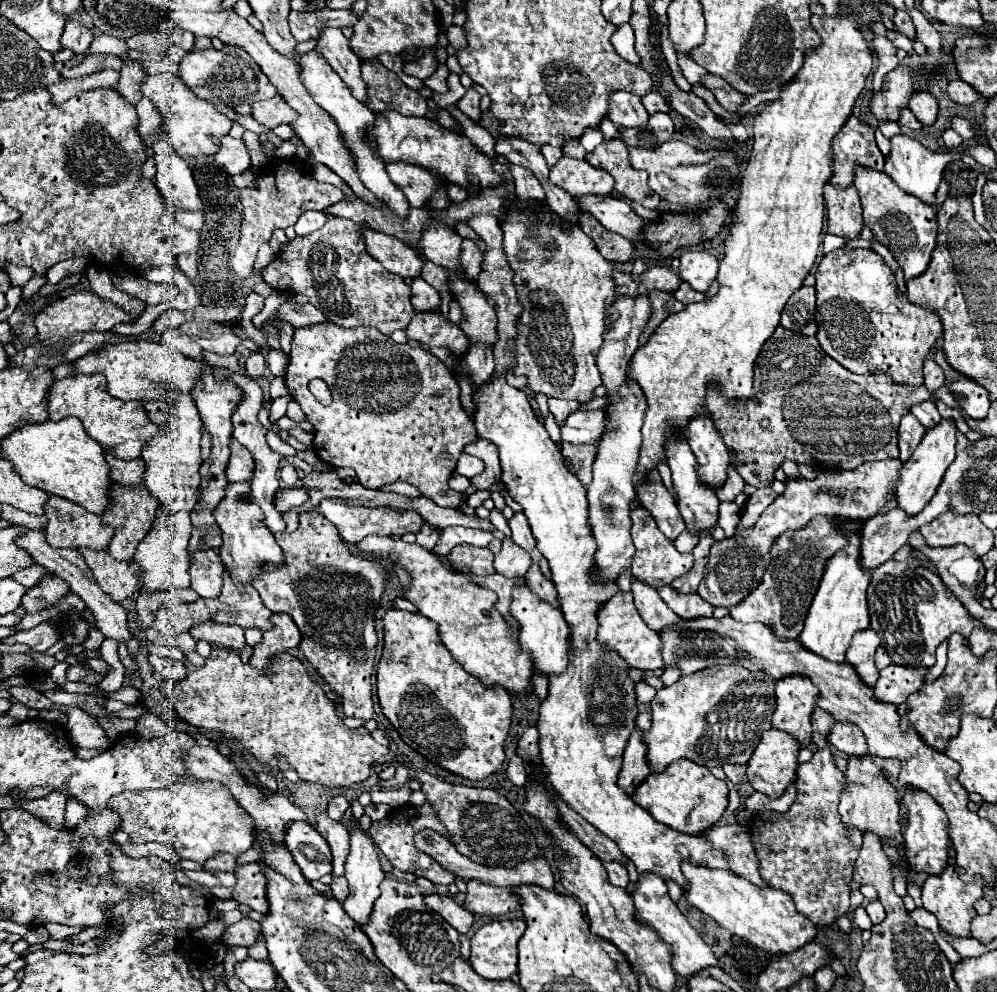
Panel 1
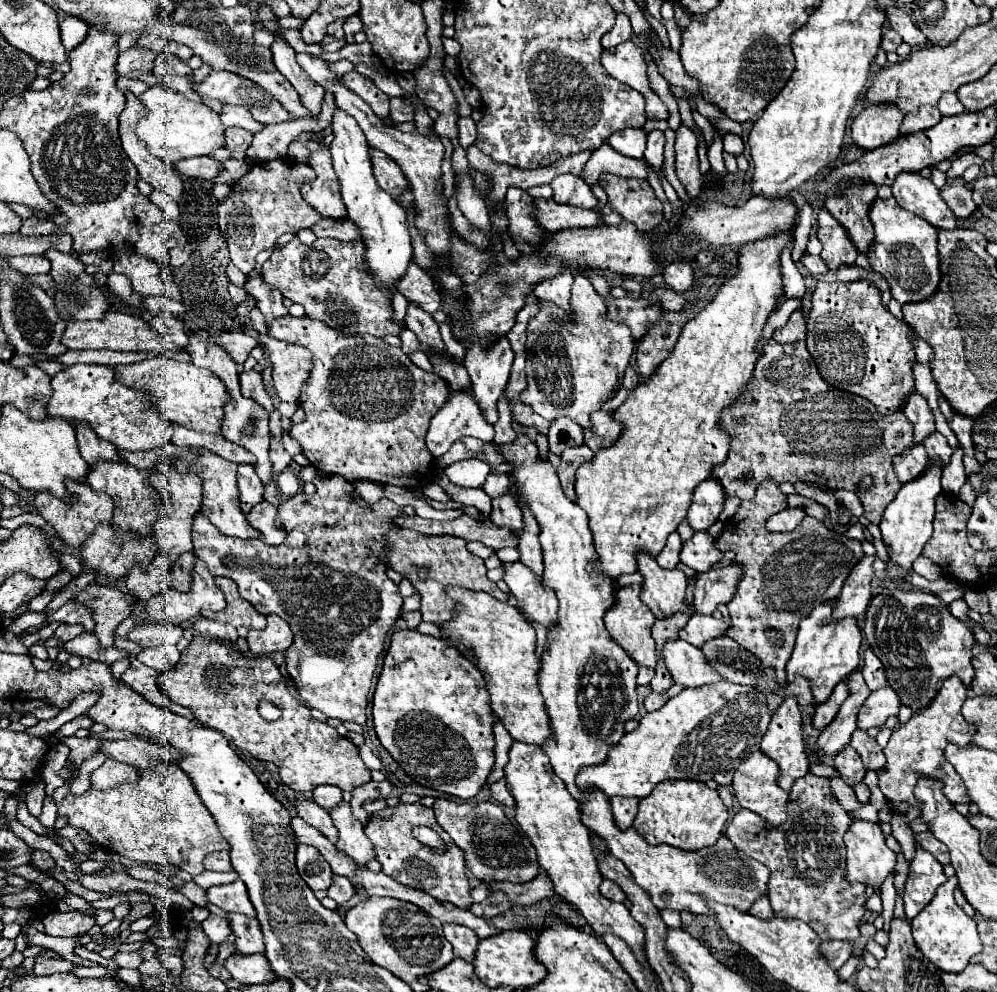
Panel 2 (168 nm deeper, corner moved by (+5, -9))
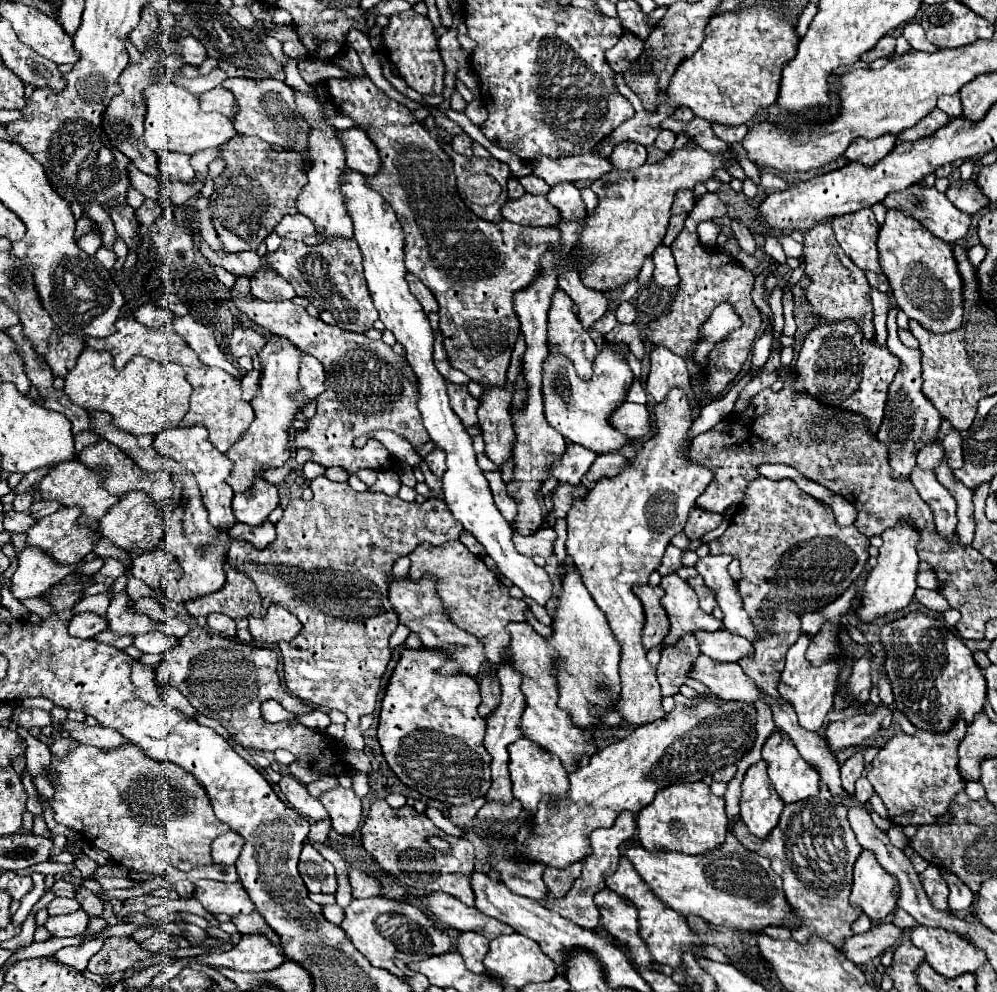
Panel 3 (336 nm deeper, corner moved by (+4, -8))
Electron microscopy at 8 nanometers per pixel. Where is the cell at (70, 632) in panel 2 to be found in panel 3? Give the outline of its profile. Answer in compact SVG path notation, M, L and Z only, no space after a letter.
M79 613L69 623L69 635L79 637L79 639L91 639L103 629L107 629L107 623L95 613Z

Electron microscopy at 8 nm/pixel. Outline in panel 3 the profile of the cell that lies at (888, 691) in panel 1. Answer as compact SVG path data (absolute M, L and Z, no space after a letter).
M877 705L871 713L855 715L845 721L829 723L825 739L829 743L831 751L841 751L849 745L859 745L863 739L873 735L881 729L881 721L891 715L891 709L887 705Z

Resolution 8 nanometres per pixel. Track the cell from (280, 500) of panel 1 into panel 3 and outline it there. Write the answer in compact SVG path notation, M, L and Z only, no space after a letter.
M263 521L263 525L257 525L255 529L251 529L251 525L239 525L239 523L235 523L229 529L229 535L243 539L243 541L255 545L257 549L263 549L271 541L275 541L275 525L271 521Z

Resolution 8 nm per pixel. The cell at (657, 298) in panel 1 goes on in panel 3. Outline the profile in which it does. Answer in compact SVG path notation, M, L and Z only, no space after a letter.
M653 347L649 359L651 359L651 371L645 383L645 391L655 401L663 401L673 385L679 385L687 393L691 393L689 371L683 357L671 353L667 347Z

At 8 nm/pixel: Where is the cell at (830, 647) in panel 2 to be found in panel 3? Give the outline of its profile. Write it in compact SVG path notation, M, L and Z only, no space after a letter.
M801 633L797 643L789 647L787 663L785 663L785 669L781 673L781 681L779 681L777 689L779 689L781 697L785 697L787 701L793 703L797 717L799 717L799 725L807 731L817 731L823 725L825 715L829 713L829 709L833 705L833 697L837 691L837 681L839 681L841 669L851 667L855 663L855 659L847 653L847 645L839 643L839 655L835 659L829 659L827 663L815 667L805 659L805 651L809 647L809 641L811 641L811 637L807 637L807 633Z

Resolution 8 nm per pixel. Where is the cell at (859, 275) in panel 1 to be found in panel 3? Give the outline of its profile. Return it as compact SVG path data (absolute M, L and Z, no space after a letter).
M823 321L807 333L795 369L801 375L797 383L801 391L807 391L821 403L865 415L869 429L877 431L883 421L887 389L899 367L901 361L875 339L867 341L863 333L853 333L849 339L849 321L835 321L831 325Z

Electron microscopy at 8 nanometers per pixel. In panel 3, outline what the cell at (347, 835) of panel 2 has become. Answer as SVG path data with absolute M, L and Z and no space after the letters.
M333 789L321 797L321 803L329 811L333 829L339 835L357 835L361 823L361 801L353 793L353 789Z

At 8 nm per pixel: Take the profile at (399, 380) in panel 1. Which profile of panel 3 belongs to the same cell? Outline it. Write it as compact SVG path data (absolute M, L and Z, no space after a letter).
M235 293L233 301L259 327L271 335L291 341L297 349L317 357L325 367L325 391L315 399L317 413L307 421L303 431L295 431L295 447L309 449L313 453L311 461L323 467L345 467L349 473L357 473L359 469L401 471L401 463L395 461L387 447L379 441L369 439L363 449L357 449L353 441L373 431L393 431L405 437L413 449L419 449L431 441L417 409L417 377L411 365L403 361L403 355L397 355L389 345L383 341L373 341L363 333L351 333L335 325L327 325L321 319L311 317L305 307L291 301L265 303L255 301L251 295L239 297Z

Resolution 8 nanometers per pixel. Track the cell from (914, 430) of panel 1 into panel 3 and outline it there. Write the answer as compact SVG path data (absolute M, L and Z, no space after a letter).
M919 465L911 471L911 481L913 481L917 493L921 495L921 499L931 505L931 509L935 513L937 533L953 535L955 525L957 525L957 515L955 515L957 505L955 505L955 499L951 497L951 493L943 485L939 485L933 471L921 469Z

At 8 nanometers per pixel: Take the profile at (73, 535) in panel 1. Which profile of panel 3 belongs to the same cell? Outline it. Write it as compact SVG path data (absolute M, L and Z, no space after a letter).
M79 461L59 463L39 483L39 495L45 501L49 501L49 499L57 501L63 507L79 507L81 509L81 517L77 519L77 523L81 527L91 527L91 525L95 525L109 511L109 507L113 507L119 501L119 497L115 497L115 495L111 495L109 491L103 489L103 485L101 485L103 479L105 479L103 473L91 473Z

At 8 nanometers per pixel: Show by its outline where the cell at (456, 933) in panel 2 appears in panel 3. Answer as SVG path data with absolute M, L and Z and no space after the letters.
M461 931L459 937L455 937L455 947L469 971L487 973L483 967L483 957L489 951L489 941L483 935L475 931Z

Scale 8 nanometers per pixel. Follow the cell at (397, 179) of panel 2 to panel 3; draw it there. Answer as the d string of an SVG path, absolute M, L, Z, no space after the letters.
M353 127L345 133L339 133L339 139L345 145L347 167L357 169L367 177L375 177L379 173L379 165L381 165L379 149L375 149L375 143L367 137L363 129Z

